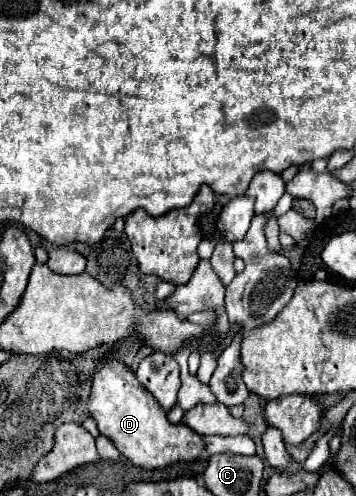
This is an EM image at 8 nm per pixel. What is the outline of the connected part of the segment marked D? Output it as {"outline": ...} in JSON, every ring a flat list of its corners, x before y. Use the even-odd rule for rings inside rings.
{"outline":[[107,358,99,362,93,374,93,390,89,398,91,416,97,420,97,428,107,436,117,450,131,460,135,466,155,470,165,468,173,462,189,462,203,454,203,436,193,432,189,426,169,422,165,410,147,392,135,374,119,360]]}

